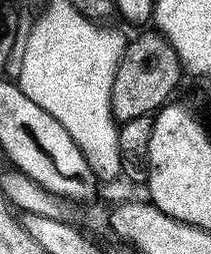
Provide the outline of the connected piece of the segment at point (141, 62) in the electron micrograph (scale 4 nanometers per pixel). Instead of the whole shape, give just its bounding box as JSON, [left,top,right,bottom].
[111,32,182,123]

